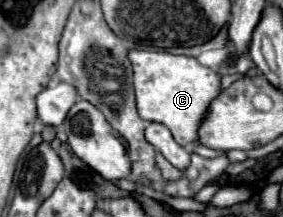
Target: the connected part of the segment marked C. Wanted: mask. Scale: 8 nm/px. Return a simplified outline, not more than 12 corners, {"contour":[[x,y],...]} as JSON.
{"contour":[[130,50],[136,108],[180,146],[220,94],[196,58]]}

